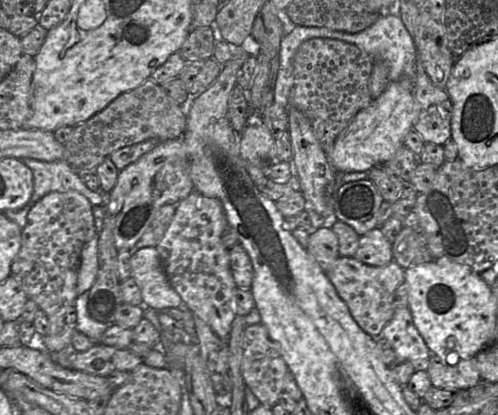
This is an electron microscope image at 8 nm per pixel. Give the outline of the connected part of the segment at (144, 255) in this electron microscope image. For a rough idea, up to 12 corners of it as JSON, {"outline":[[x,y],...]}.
{"outline":[[156,247],[130,258],[143,306],[183,306]]}

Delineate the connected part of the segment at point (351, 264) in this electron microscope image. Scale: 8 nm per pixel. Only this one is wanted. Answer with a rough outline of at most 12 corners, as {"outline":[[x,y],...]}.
{"outline":[[339,257],[325,273],[375,341],[405,282],[394,260],[379,267]]}

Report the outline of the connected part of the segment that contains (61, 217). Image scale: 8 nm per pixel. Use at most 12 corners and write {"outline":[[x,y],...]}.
{"outline":[[50,192],[27,214],[11,265],[48,333],[71,345],[80,253],[98,236],[93,205]]}

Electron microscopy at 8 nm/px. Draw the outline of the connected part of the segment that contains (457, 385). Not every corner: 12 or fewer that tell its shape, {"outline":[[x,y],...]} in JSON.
{"outline":[[432,354],[432,386],[468,389],[482,379],[475,357],[449,365]]}

